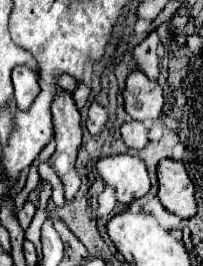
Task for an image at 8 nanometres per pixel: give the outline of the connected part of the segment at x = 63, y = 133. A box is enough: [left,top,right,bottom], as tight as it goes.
[47,91,81,199]

